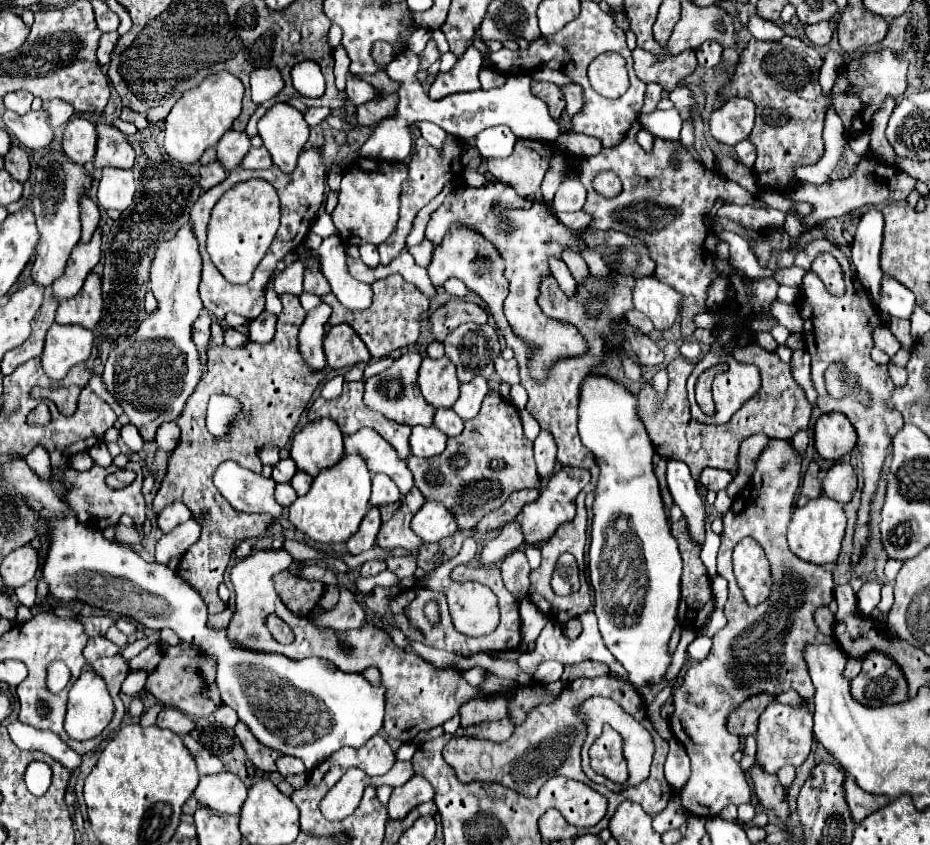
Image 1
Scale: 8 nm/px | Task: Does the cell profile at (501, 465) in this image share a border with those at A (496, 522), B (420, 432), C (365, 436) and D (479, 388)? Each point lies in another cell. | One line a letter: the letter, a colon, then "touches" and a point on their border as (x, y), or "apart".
A: touches (503, 503)
B: touches (432, 456)
C: touches (410, 472)
D: touches (478, 412)

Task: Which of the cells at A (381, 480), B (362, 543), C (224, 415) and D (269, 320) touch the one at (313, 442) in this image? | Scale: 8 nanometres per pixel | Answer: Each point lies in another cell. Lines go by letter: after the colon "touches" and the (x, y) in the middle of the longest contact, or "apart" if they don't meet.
A: apart
B: apart
C: apart
D: apart

